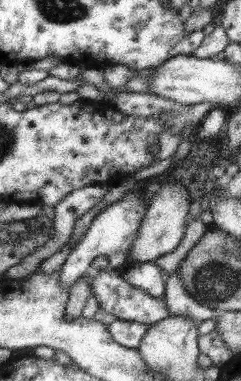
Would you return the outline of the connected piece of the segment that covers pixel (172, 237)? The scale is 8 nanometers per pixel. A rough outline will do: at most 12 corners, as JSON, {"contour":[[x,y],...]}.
{"contour":[[164,183],[145,206],[127,265],[175,250],[190,196]]}

